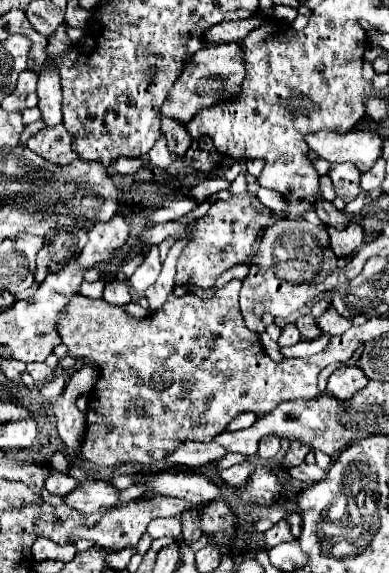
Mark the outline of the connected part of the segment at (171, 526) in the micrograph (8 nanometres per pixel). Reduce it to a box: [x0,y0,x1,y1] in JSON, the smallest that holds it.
[147,518,181,538]

